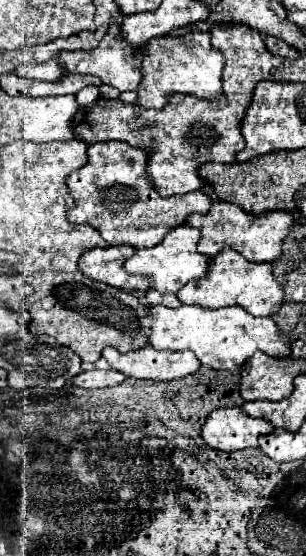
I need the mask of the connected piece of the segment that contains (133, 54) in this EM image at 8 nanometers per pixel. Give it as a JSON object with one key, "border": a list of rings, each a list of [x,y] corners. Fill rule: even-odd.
{"border":[[[113,18],[109,22],[109,30],[107,34],[103,36],[101,44],[93,50],[75,50],[75,52],[69,52],[69,50],[61,50],[59,52],[59,62],[63,64],[63,68],[67,72],[77,72],[77,74],[91,74],[91,76],[97,76],[103,84],[107,86],[113,86],[117,88],[119,92],[129,92],[129,90],[137,90],[139,84],[141,84],[141,54],[143,54],[143,48],[141,46],[133,46],[133,44],[127,44],[121,36],[121,20],[119,18]]]}

